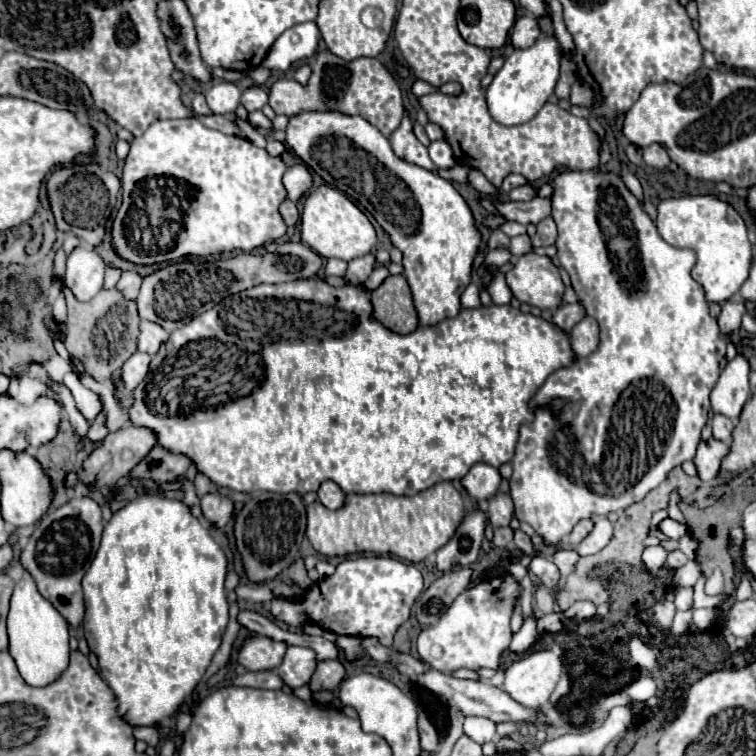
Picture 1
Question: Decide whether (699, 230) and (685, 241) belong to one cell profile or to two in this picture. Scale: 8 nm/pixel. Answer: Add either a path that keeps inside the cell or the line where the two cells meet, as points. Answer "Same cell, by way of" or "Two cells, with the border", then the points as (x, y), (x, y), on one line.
Same cell, by way of (689, 230)

